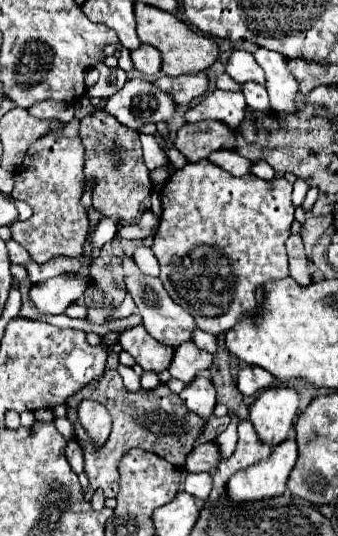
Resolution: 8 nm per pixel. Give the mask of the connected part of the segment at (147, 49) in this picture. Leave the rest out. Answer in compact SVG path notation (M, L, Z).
M140 44L140 48L130 52L130 58L134 62L134 68L142 74L148 74L148 76L156 76L162 68L160 52L154 50L154 46L148 46L148 44Z

